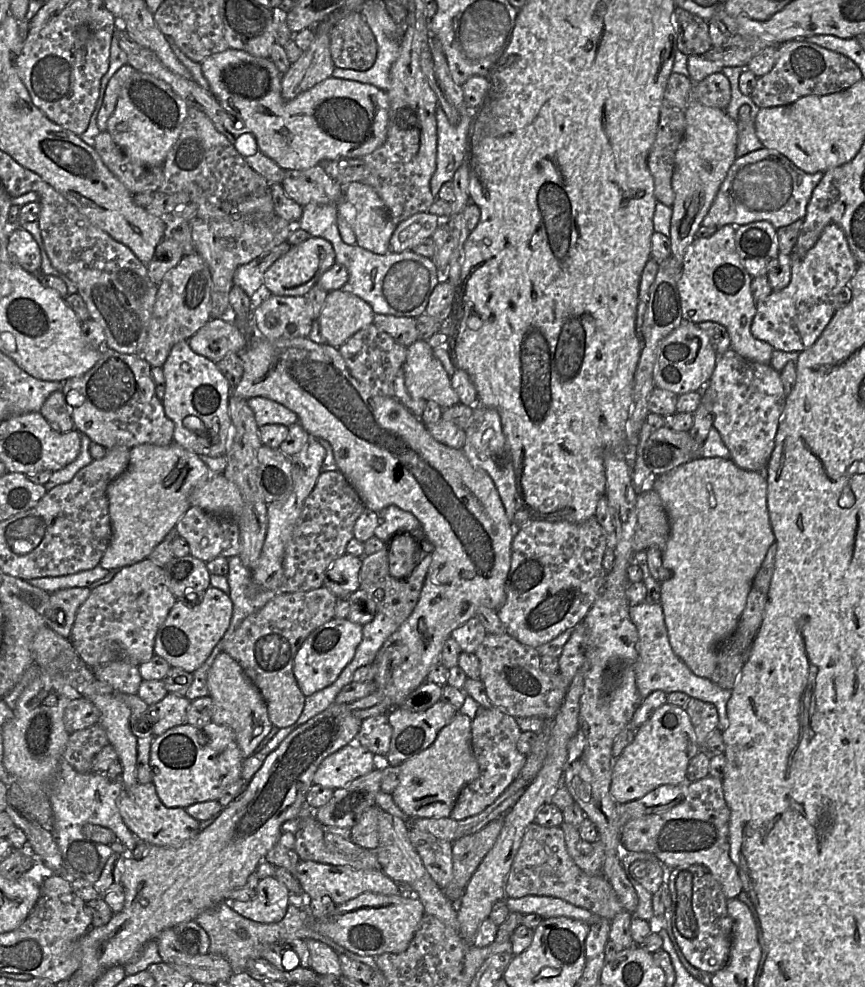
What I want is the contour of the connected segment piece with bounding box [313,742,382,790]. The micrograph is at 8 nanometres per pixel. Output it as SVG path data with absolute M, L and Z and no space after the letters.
M350 743L326 757L313 776L313 784L333 790L378 768L382 758L357 743Z

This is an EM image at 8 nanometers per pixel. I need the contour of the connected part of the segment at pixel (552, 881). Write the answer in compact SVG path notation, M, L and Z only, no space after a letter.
M536 822L529 825L523 835L508 875L505 896L513 899L526 896L557 898L610 921L625 910L605 876L588 875L575 864L567 852L561 827L547 828Z

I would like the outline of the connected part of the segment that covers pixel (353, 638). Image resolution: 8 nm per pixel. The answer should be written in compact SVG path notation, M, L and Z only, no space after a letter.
M336 617L309 634L296 654L293 667L296 681L305 697L330 686L336 681L353 659L362 638L362 625L353 623L348 618Z

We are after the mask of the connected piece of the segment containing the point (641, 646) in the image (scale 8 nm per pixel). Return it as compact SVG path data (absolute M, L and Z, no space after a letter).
M643 602L630 606L630 618L637 628L638 658L636 662L636 685L642 700L653 691L684 692L692 698L712 703L716 706L719 721L717 728L722 732L729 726L727 716L727 702L731 697L731 690L723 689L709 678L699 677L674 653L668 637L664 621L664 613L660 603Z

